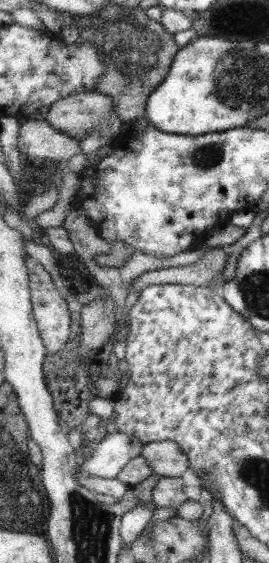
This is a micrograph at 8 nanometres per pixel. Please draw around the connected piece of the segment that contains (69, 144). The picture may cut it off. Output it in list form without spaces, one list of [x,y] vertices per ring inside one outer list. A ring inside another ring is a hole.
[[[22,120],[20,150],[23,156],[44,158],[47,161],[68,161],[71,156],[81,153],[79,139],[57,130],[48,120]]]

